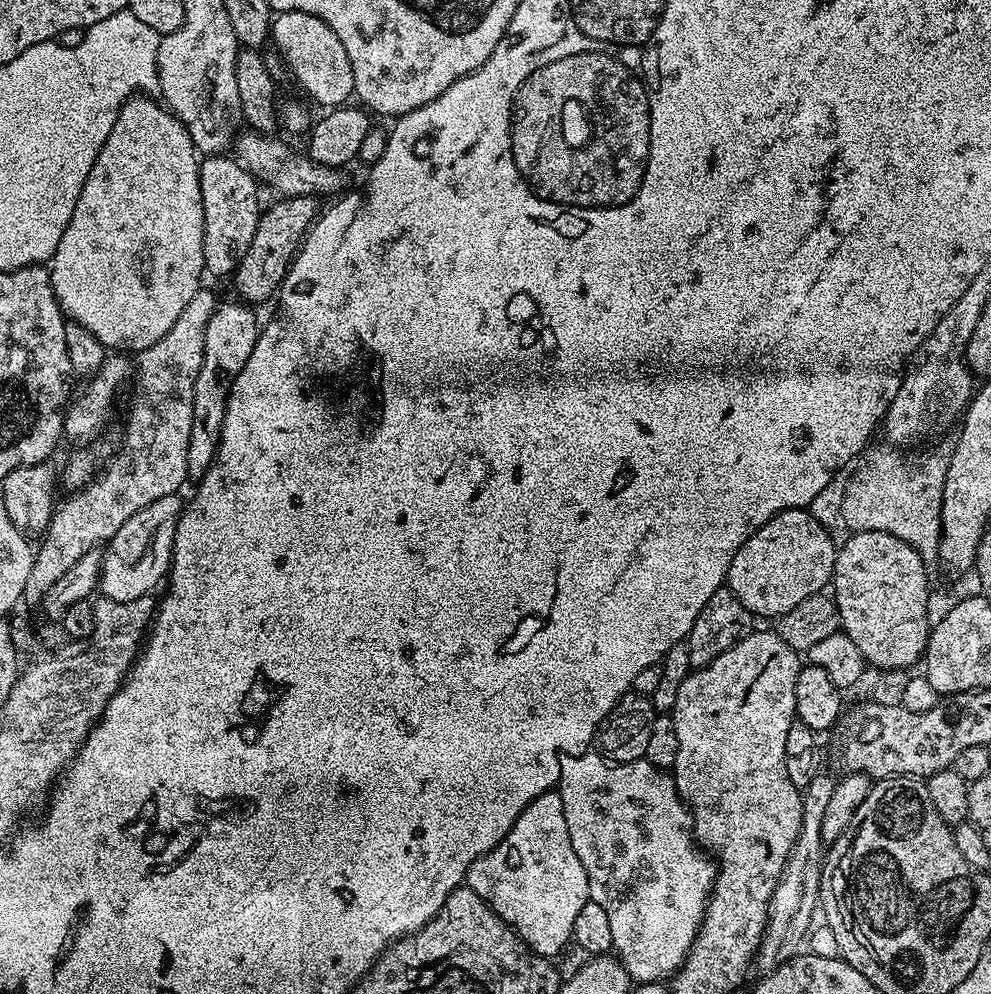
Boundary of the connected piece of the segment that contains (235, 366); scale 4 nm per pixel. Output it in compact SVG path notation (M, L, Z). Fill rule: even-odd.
M243 302L235 303L217 303L216 313L206 326L202 370L198 370L198 382L194 382L192 395L192 425L188 442L188 475L192 478L203 476L216 456L221 424L224 421L224 403L228 400L238 374L242 374L242 366L246 366L258 335L258 323L256 324L256 316L252 313L255 311Z

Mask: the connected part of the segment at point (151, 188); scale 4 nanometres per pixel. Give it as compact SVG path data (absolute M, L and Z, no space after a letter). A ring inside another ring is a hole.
M133 94L120 108L118 118L114 122L114 130L110 130L110 138L102 146L90 174L86 178L86 186L82 186L82 194L78 194L78 206L74 206L74 214L70 214L70 222L66 226L66 234L62 234L62 242L58 242L58 250L54 250L50 261L50 275L52 289L56 301L60 304L60 311L73 324L81 324L98 342L102 342L105 349L115 350L120 354L139 354L145 348L154 346L162 334L178 322L178 314L186 310L186 302L194 298L194 294L201 288L200 276L205 275L204 259L202 258L202 190L200 189L200 160L194 142L186 130L186 126L169 112L163 103L149 98L144 94Z

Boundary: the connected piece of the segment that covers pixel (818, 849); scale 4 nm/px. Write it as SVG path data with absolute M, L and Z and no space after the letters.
M821 774L818 778L814 778L814 782L810 782L808 788L803 789L802 830L790 850L784 873L781 874L778 886L772 895L772 907L768 910L768 925L764 931L764 939L760 941L758 964L761 964L764 970L771 970L797 955L801 951L800 943L802 945L805 943L813 927L812 915L815 912L817 915L822 891L820 869L826 855L826 845L820 833L822 818L826 815L826 806L830 802L830 797L834 795L836 781L835 775Z

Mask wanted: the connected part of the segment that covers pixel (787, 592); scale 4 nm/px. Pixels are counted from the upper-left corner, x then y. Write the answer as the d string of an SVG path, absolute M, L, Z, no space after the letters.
M791 508L780 512L770 518L770 522L763 524L753 536L746 538L738 554L734 554L734 562L730 562L728 567L726 586L736 595L738 602L742 602L742 606L752 612L753 617L784 616L794 610L798 602L806 602L806 598L821 595L831 585L838 544L837 541L832 541L832 536L824 529L823 522L810 513L808 508Z

